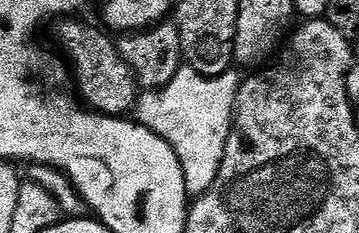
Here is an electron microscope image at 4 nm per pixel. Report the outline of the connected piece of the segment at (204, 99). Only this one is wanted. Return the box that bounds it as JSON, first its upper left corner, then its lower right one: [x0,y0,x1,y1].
[135,65,241,196]

